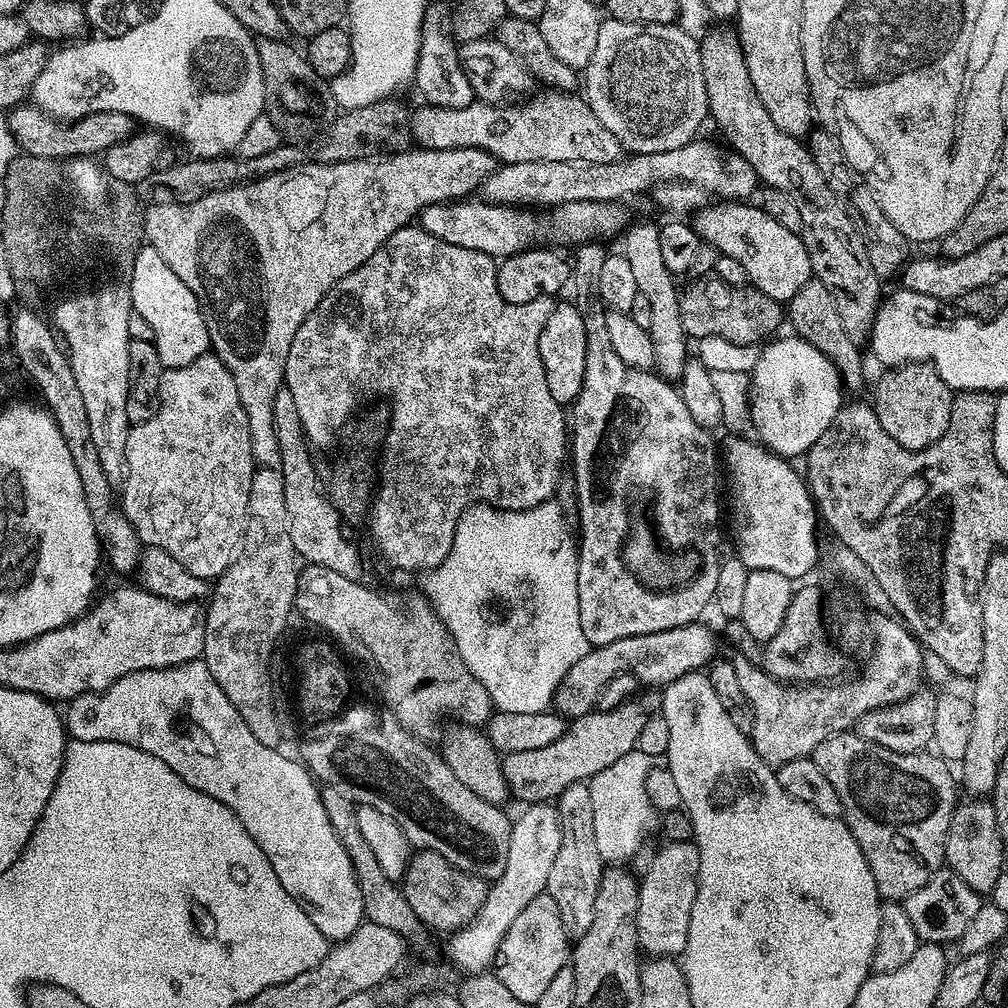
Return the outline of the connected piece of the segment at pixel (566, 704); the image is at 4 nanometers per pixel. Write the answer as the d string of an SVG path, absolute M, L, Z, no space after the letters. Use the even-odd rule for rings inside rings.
M700 622L687 624L654 634L622 638L604 648L593 647L584 653L584 657L568 671L566 678L558 686L555 711L560 711L567 718L585 716L599 705L596 703L607 690L608 683L615 676L624 676L627 672L648 684L669 686L686 673L699 669L700 659L712 648L712 636L702 625Z

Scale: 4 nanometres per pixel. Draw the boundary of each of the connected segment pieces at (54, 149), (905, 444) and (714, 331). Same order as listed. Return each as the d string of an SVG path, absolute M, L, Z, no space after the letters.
M16 106L7 113L10 134L16 140L19 151L48 159L51 162L67 162L73 158L96 158L109 152L133 133L134 121L124 112L92 112L77 120L61 122L44 115L34 106Z
M909 362L895 367L876 384L874 411L882 430L908 452L921 451L938 443L946 434L952 417L952 389L942 382L935 368L927 362Z
M714 278L693 279L687 285L690 294L679 297L681 322L686 322L685 332L689 333L694 322L708 322L708 336L717 336L731 344L763 345L773 335L771 332L779 326L780 320L782 324L781 305L755 290L743 292L740 288L728 288L724 280L712 279Z

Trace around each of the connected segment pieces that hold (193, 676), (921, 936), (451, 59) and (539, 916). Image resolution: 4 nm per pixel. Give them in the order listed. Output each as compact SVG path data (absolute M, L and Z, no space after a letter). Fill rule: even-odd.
M203 659L191 660L173 668L155 668L154 670L131 672L115 680L105 692L88 692L85 696L74 697L67 705L67 708L66 732L72 740L129 744L132 748L142 750L146 754L150 754L154 758L166 762L166 766L170 766L170 770L174 770L174 774L182 777L191 788L197 788L199 792L204 792L208 796L213 796L216 800L221 800L240 819L245 832L250 834L252 841L266 854L266 858L270 862L270 866L274 870L278 882L282 882L286 894L290 894L290 898L294 898L300 903L300 909L307 914L310 922L314 922L314 926L318 926L318 930L323 934L325 941L339 942L350 938L360 929L361 924L365 923L362 890L358 886L358 878L356 877L354 866L350 862L350 854L346 854L346 850L342 846L326 814L324 804L318 798L318 788L315 788L317 785L315 783L312 783L313 785L308 784L308 780L310 781L310 773L307 767L303 763L295 764L292 760L284 760L282 753L272 752L276 750L270 750L269 745L261 742L260 739L252 735L251 730L246 726L246 722L239 720L234 706L229 704L228 700L222 694L218 682L214 682L214 678L210 674L208 667L204 665Z
M943 870L929 875L928 881L914 894L902 901L902 911L907 914L910 926L914 926L917 941L926 944L948 946L948 943L959 941L960 935L974 922L974 914L978 914L982 903L981 893L975 892L962 878L958 878L951 870Z
M429 3L424 10L424 21L422 22L422 34L424 35L420 40L420 53L418 54L418 62L416 63L416 79L414 81L414 88L420 91L420 96L424 99L423 103L425 105L431 106L433 108L449 108L450 110L462 110L462 106L470 106L474 103L474 97L472 95L472 87L470 82L466 78L464 71L460 68L460 57L458 55L458 44L457 41L446 40L442 35L444 35L448 29L452 26L452 16L448 13L448 8L444 4L432 4Z
M547 894L536 896L530 902L530 906L526 906L526 910L522 910L522 914L518 914L518 918L514 918L514 922L510 926L508 933L502 938L502 942L496 951L494 961L494 975L500 979L502 986L506 986L506 990L510 990L512 999L517 1005L534 1006L538 1002L538 998L542 998L548 991L554 974L558 974L558 970L562 970L570 960L570 944L568 948L569 933L564 927L560 911L556 908L554 898Z

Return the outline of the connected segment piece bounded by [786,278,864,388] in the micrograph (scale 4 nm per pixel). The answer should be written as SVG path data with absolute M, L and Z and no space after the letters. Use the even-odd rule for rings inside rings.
M811 279L808 284L786 304L786 320L796 327L795 335L812 344L823 356L829 356L832 365L840 374L841 381L852 388L856 388L864 380L864 364L860 361L857 341L850 339L842 326L842 318L838 318L838 306L834 306L834 298L830 290L821 280Z

